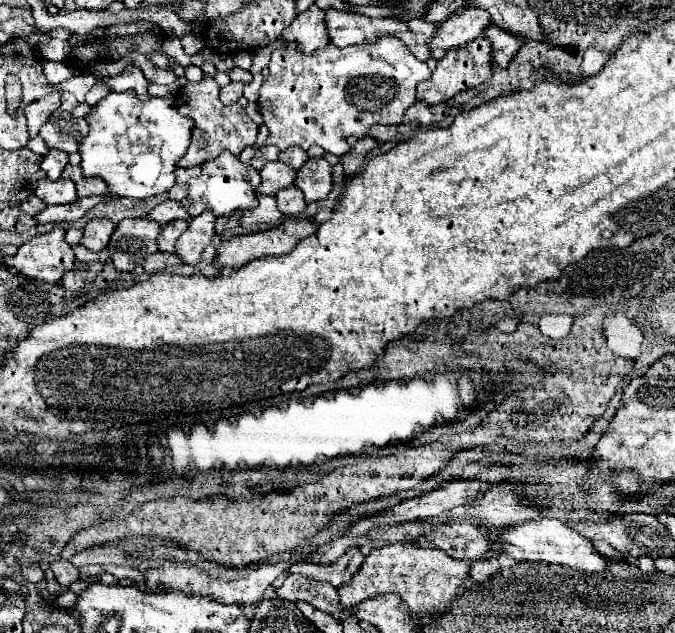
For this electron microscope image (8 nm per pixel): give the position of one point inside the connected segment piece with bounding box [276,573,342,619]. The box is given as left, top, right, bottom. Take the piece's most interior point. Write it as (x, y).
(321, 594)

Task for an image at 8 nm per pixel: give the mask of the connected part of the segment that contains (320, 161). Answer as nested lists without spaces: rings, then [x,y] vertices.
[[[324,157],[308,159],[302,169],[296,171],[294,185],[304,193],[306,203],[324,199],[332,189],[332,171]]]

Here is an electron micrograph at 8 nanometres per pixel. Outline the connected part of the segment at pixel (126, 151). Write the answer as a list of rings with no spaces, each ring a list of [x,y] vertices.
[[[110,91],[98,105],[90,109],[86,115],[88,121],[88,135],[78,141],[78,153],[82,157],[80,167],[84,177],[100,177],[112,195],[118,197],[132,197],[132,199],[144,199],[152,195],[166,193],[174,185],[174,169],[178,159],[186,153],[190,145],[190,131],[194,127],[194,121],[190,117],[184,117],[178,113],[178,107],[172,99],[166,97],[150,97],[142,101],[134,91],[116,93]]]

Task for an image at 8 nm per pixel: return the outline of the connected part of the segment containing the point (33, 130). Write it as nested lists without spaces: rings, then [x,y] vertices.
[[[46,95],[34,103],[30,103],[24,109],[24,115],[28,119],[28,133],[30,137],[36,137],[40,127],[44,125],[44,119],[48,119],[48,115],[60,107],[60,95]]]

